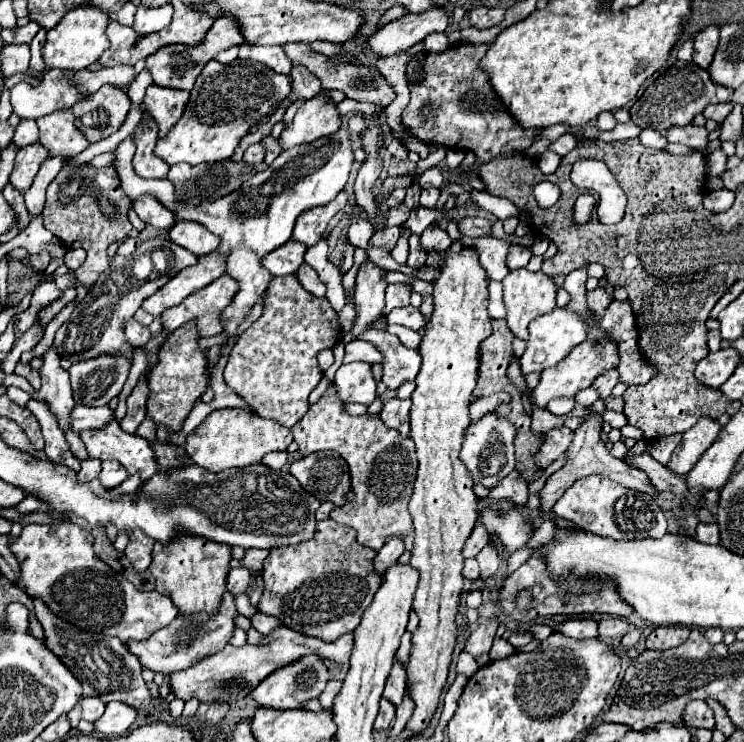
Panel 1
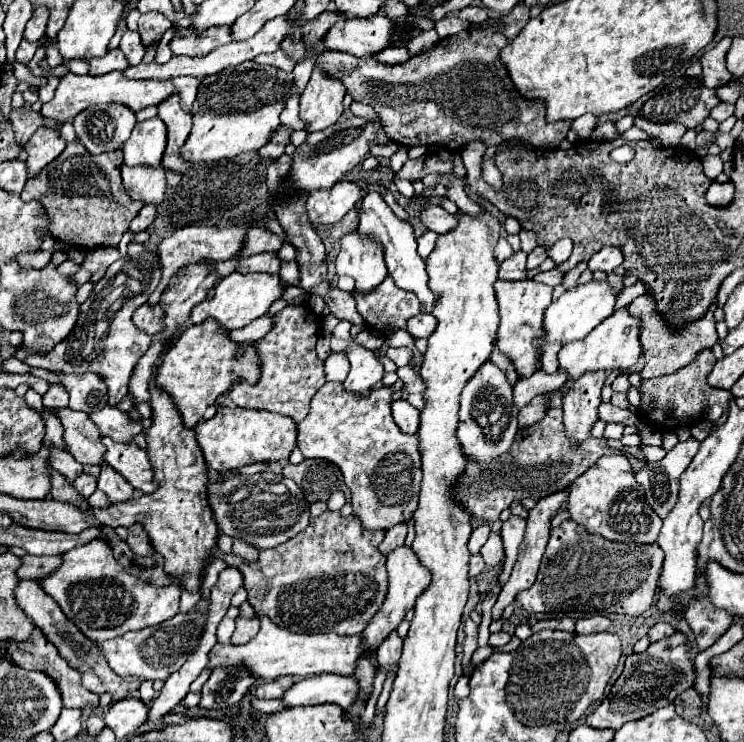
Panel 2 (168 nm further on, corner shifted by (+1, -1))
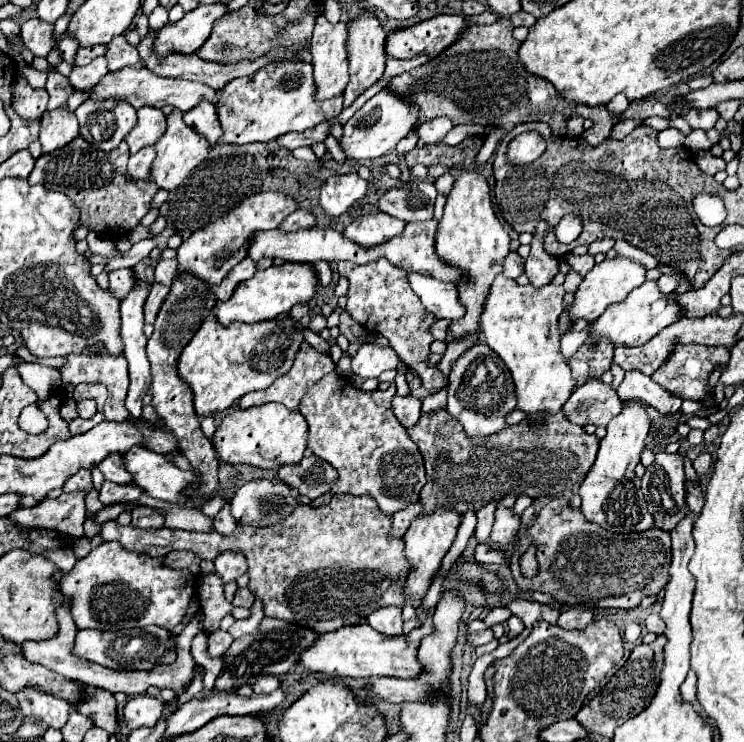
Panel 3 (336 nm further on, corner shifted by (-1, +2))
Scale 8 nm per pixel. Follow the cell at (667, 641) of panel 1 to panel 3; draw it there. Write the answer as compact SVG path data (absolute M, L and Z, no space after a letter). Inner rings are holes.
M652 613L652 615L648 615L646 617L646 631L652 631L652 633L656 633L656 635L662 635L664 633L664 621L660 619L660 615L656 615L656 613Z

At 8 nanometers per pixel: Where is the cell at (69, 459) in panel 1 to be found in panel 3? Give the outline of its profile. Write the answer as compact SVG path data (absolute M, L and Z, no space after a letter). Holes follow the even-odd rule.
M82 469L82 471L78 471L76 475L72 475L68 481L66 481L66 485L62 487L64 491L68 491L68 493L74 493L74 491L82 491L84 495L88 495L90 491L92 491L92 479L90 479L90 471L86 469Z

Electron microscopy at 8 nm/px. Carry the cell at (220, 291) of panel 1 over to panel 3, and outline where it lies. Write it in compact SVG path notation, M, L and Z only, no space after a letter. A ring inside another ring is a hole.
M284 263L280 267L270 267L266 271L256 271L256 275L236 287L236 293L226 303L218 303L214 313L218 321L226 327L234 321L258 323L274 319L288 313L298 303L308 303L318 291L318 275L308 263Z

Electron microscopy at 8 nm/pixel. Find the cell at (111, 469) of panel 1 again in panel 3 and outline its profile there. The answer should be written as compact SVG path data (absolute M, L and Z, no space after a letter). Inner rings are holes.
M104 481L98 493L104 505L114 505L114 503L136 503L138 497L142 495L142 489L138 485L116 485L112 481Z

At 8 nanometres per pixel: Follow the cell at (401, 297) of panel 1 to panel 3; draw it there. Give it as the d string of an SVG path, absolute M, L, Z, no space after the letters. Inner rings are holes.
M384 259L372 265L356 265L340 261L338 273L346 277L350 283L346 309L352 315L352 319L358 321L362 327L366 327L370 333L380 333L382 337L386 337L390 347L400 355L406 367L418 373L422 385L428 391L440 391L447 384L446 375L436 365L428 363L430 343L434 341L430 325L436 321L436 317L432 317L432 313L428 313L422 307L420 297L416 297L416 293L408 285L408 275L402 269L396 269L394 265L388 265L388 261Z

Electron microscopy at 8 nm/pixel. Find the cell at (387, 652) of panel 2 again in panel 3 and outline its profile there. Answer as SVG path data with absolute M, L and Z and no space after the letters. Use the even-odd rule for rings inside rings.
M380 607L368 615L368 625L384 635L402 633L402 609L400 607Z

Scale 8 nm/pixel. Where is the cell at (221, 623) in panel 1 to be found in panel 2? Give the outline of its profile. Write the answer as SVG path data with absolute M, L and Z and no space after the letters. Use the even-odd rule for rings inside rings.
M202 598L194 610L190 612L178 612L170 620L164 620L158 626L150 626L136 632L126 632L120 638L106 640L98 644L102 652L106 652L106 658L110 660L110 668L118 672L120 676L136 676L142 680L166 680L172 672L182 668L186 662L186 656L194 652L194 648L200 642L200 636L204 634L206 620L208 620L208 606L210 600Z

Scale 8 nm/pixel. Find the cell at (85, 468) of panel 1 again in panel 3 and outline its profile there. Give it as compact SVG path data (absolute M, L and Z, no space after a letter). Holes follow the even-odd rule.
M62 493L58 499L46 497L40 501L36 507L20 507L8 515L12 523L18 523L22 529L54 529L72 537L82 537L82 523L86 519L86 509L84 509L84 497L80 493Z

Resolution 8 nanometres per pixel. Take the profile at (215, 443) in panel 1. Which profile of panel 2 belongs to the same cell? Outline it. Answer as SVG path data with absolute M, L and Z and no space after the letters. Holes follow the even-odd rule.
M224 406L210 420L202 420L196 428L196 440L204 454L208 470L228 472L244 468L254 462L286 460L296 446L296 424L294 420L262 410L244 410L238 406Z

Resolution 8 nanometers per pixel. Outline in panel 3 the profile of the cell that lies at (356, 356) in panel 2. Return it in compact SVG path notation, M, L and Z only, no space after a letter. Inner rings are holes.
M364 343L352 357L352 371L364 379L378 377L388 369L396 369L400 357L392 347L382 347L376 343Z

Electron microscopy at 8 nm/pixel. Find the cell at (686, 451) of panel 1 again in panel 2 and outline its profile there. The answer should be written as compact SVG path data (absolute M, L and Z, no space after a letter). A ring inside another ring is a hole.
M696 438L678 442L660 462L648 462L646 468L636 474L636 480L646 490L648 504L654 508L654 512L658 512L660 518L666 518L670 508L676 504L678 478L688 468L698 448L700 442Z

